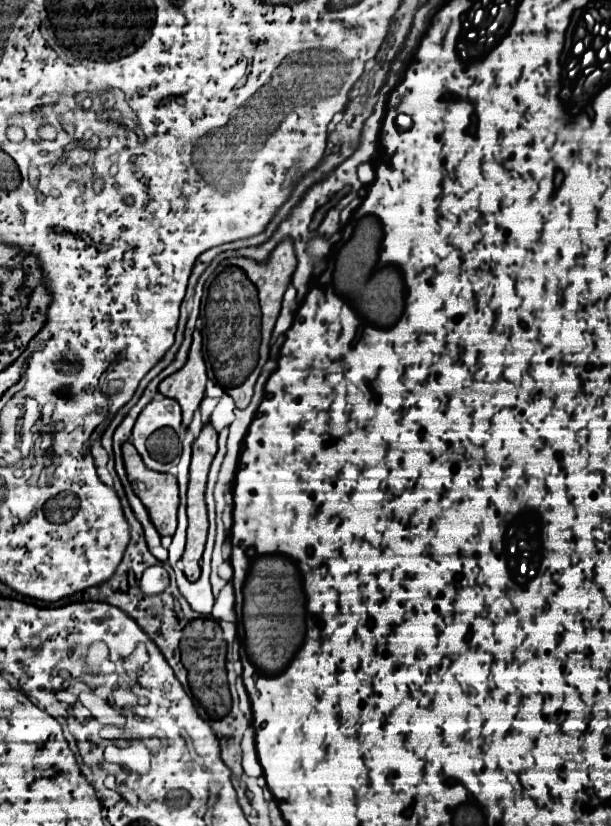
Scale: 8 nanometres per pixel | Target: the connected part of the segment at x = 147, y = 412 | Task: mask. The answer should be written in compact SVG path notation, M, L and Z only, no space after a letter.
M156 397L142 409L132 429L132 443L150 469L156 469L156 461L150 457L146 449L148 435L160 427L174 427L178 431L180 425L182 425L182 413L180 413L180 405L176 403L176 399Z

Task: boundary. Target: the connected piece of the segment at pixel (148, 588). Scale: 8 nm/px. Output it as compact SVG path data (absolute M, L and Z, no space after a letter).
M152 565L144 571L142 579L139 580L140 590L148 595L158 595L162 591L166 591L166 587L170 585L168 573L162 565Z

